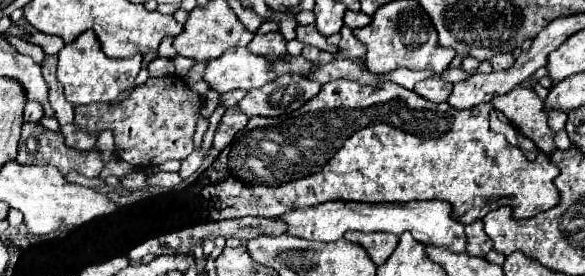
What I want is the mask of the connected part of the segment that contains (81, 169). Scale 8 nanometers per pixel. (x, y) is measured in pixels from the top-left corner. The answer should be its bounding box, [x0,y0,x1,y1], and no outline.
[17,123,103,177]

